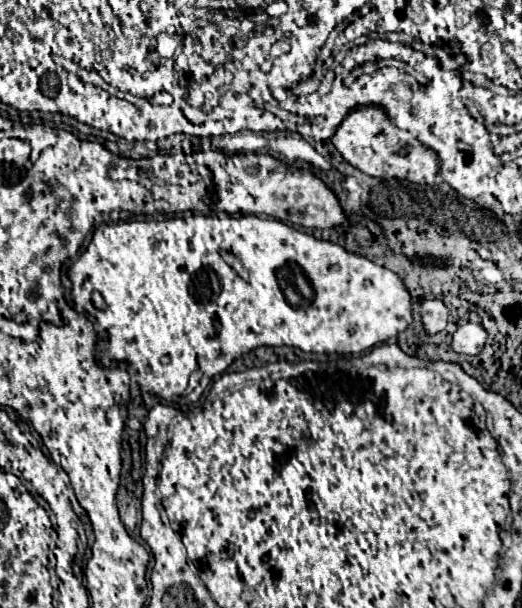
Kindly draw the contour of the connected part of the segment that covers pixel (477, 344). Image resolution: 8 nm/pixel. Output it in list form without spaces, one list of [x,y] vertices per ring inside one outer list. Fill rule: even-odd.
[[[464,324],[460,326],[456,332],[454,332],[454,338],[452,338],[452,350],[458,352],[458,354],[480,354],[482,348],[484,348],[484,342],[486,342],[486,330],[478,324]]]

